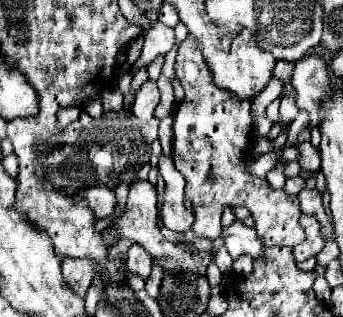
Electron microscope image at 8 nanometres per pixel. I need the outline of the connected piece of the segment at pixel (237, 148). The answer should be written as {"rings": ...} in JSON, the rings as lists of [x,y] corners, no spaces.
{"rings":[[[189,35],[177,51],[175,75],[185,89],[185,99],[175,111],[173,163],[175,169],[187,179],[185,197],[193,205],[193,233],[201,239],[217,239],[221,209],[225,205],[239,205],[251,211],[257,235],[265,247],[295,247],[303,243],[305,233],[299,225],[299,199],[289,197],[283,189],[271,189],[265,179],[253,177],[243,165],[245,155],[251,151],[251,103],[231,103],[231,99],[215,87],[213,75],[193,35]]]}

